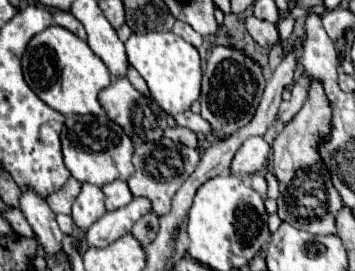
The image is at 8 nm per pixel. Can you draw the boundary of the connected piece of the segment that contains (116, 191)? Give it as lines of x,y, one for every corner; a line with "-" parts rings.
111,181
111,183
103,185
101,189
105,193
105,209
107,211
115,211
133,199
125,181

